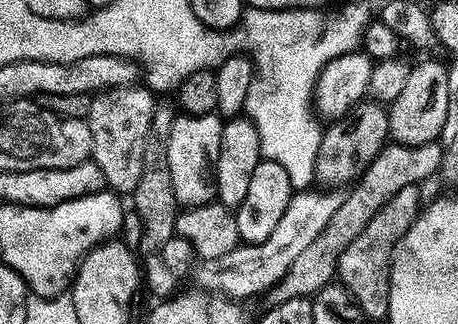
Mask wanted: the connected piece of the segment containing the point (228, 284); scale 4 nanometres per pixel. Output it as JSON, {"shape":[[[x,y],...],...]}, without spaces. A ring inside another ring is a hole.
{"shape":[[[310,187],[304,191],[294,192],[291,203],[287,203],[287,211],[283,211],[283,219],[279,219],[275,232],[267,239],[263,239],[263,243],[238,244],[237,248],[227,255],[208,262],[208,288],[234,299],[255,297],[259,293],[268,294],[274,285],[281,282],[283,275],[287,275],[291,263],[295,263],[300,253],[307,247],[311,247],[315,239],[319,239],[327,223],[331,223],[335,211],[339,211],[342,200],[342,194],[333,187],[326,188],[324,191],[317,187]]]}

